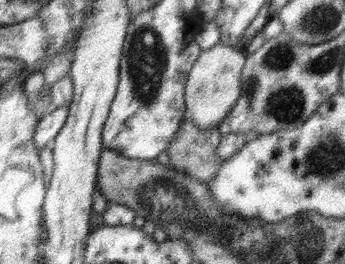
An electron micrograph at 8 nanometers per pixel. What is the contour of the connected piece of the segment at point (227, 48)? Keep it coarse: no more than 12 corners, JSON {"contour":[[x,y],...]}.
{"contour":[[218,42],[184,90],[186,113],[213,131],[241,96],[246,57]]}

